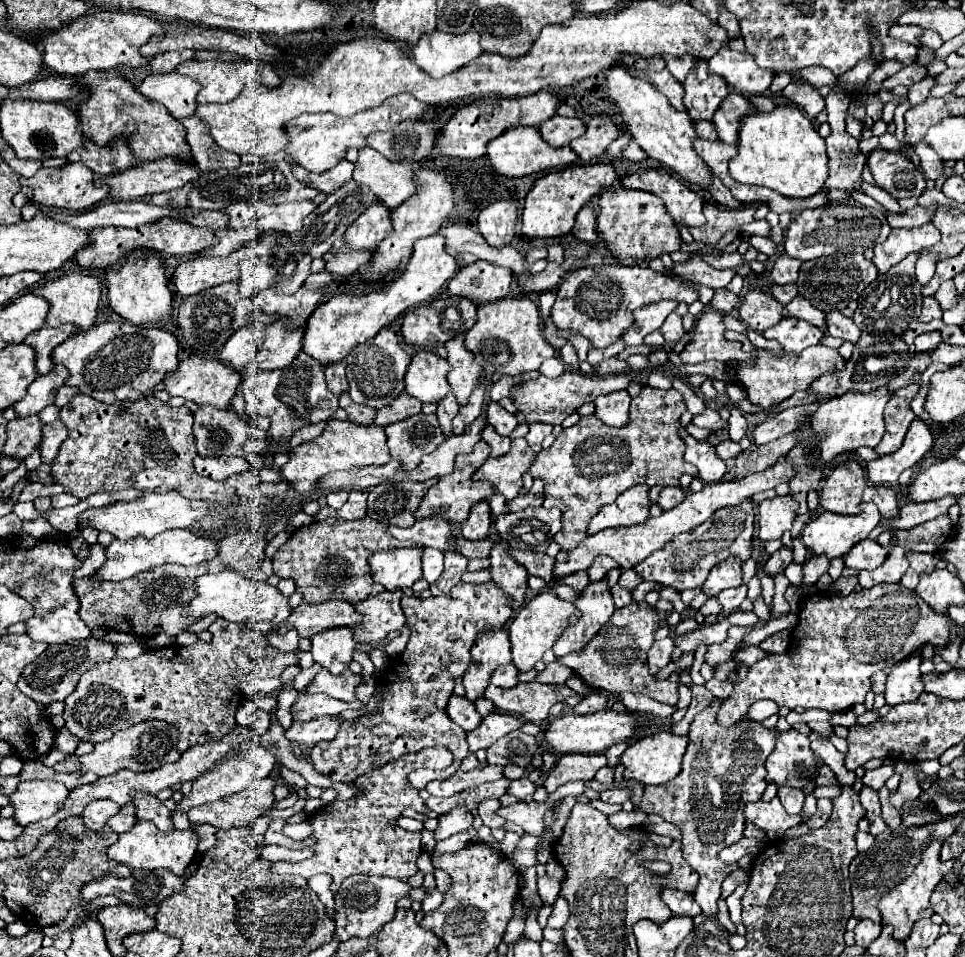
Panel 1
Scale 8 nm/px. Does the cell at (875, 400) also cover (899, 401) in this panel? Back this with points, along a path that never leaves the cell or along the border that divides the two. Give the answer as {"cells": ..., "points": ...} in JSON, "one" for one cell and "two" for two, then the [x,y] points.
{"cells":"two","points":[[875,448],[876,445],[880,443],[885,433],[884,411],[886,403],[889,403],[890,397],[892,396],[892,392]]}

